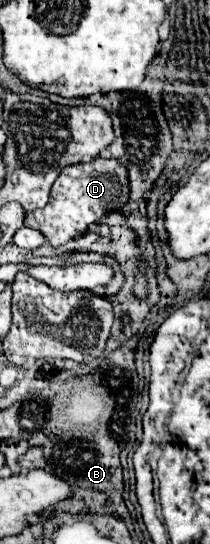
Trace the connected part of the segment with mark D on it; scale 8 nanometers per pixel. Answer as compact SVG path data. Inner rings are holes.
M96 158L88 164L76 164L64 168L64 172L56 178L50 200L42 210L26 212L24 226L36 228L44 234L52 246L60 246L72 238L72 234L80 234L88 224L94 224L108 212L120 208L128 202L128 172L116 160Z

